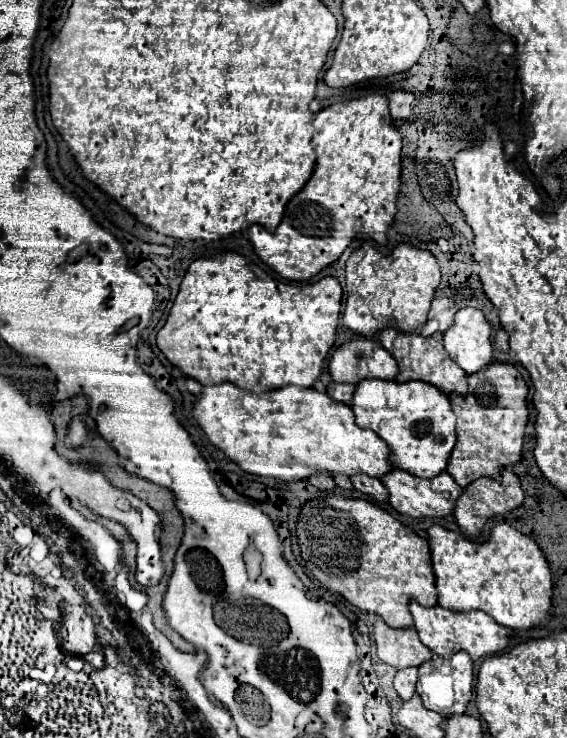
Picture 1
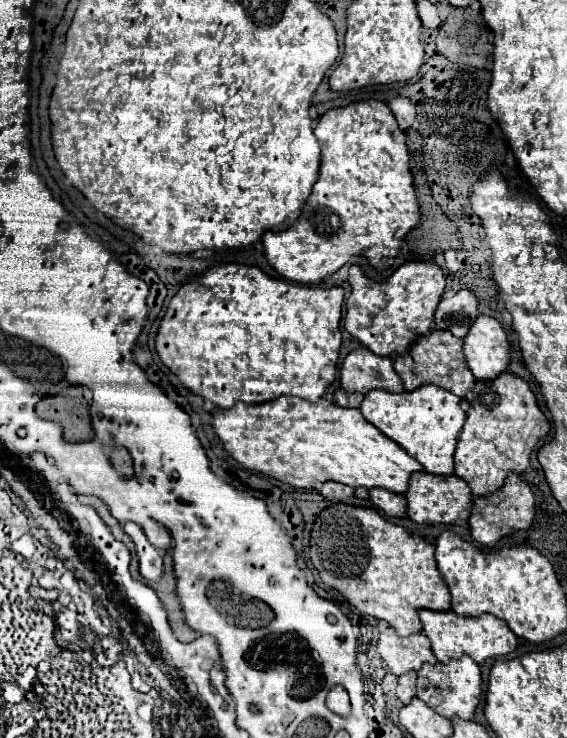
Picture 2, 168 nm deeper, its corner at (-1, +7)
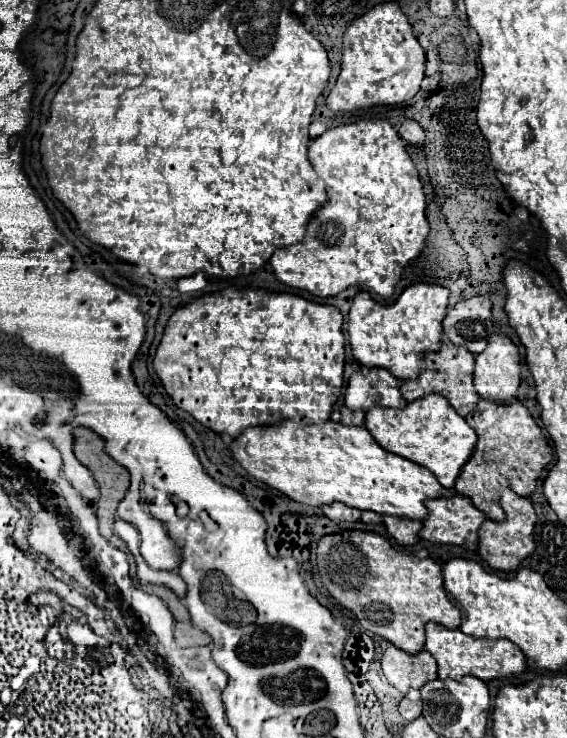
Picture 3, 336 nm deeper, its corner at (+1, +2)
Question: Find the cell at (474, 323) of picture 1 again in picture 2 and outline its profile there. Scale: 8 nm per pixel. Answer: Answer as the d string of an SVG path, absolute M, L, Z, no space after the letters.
M478 315L462 345L468 367L476 379L492 379L508 369L510 345L502 325L490 315Z

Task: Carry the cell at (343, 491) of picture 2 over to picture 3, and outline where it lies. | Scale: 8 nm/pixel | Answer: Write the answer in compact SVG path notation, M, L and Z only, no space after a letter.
M334 502L334 504L330 504L330 506L320 506L320 510L322 510L322 514L324 514L326 518L330 518L330 520L336 522L336 524L360 520L360 512L358 512L358 510L354 510L354 508L350 508L350 506L342 506L340 502Z

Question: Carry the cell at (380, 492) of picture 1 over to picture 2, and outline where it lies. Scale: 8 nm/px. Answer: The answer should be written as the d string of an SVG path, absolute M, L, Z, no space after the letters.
M372 487L370 489L370 501L382 509L386 515L392 517L402 517L406 515L406 499L400 493L392 493L388 489L380 489L380 487Z

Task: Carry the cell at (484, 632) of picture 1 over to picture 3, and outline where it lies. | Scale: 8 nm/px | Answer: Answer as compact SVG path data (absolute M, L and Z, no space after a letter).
M428 624L426 626L426 650L434 656L438 664L438 678L446 680L462 680L466 674L480 678L484 682L496 680L496 678L510 678L518 676L526 670L526 656L514 642L506 640L480 640L480 638L470 638L468 634L462 634L460 630L448 630L444 626Z

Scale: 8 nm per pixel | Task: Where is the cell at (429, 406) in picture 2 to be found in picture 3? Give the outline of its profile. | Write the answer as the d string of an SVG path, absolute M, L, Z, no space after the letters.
M430 394L406 406L406 410L382 410L374 408L366 412L366 424L372 438L388 452L398 454L414 464L426 466L444 488L454 488L462 466L470 460L478 442L476 432L466 424L462 416L438 394Z

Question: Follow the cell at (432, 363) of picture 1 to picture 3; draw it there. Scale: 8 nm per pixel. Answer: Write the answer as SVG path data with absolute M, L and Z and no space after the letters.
M444 344L438 354L426 354L424 360L426 360L426 372L418 380L402 382L402 386L400 386L400 392L406 398L406 402L414 402L426 394L442 394L462 418L466 418L472 410L476 410L480 398L478 398L478 392L474 390L474 384L472 384L474 356L466 348Z

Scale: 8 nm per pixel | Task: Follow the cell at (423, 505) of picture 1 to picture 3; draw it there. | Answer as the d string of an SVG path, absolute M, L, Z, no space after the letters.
M454 494L454 498L430 500L426 508L428 518L420 530L420 538L454 546L462 546L466 540L470 546L478 544L478 528L486 516L468 498Z

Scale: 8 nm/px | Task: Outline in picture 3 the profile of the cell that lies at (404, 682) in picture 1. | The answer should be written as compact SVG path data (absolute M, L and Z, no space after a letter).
M410 690L410 694L406 694L404 700L400 702L398 710L400 710L400 716L406 722L416 720L422 714L422 696L420 696L420 692L418 690Z

